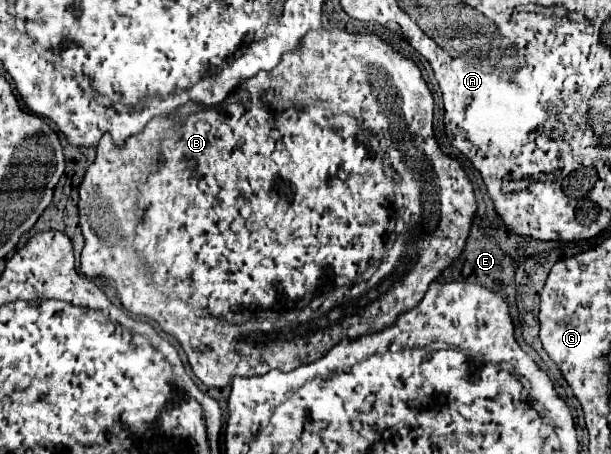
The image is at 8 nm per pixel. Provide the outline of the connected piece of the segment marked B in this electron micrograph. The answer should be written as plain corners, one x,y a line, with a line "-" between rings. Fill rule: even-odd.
320,28
308,32
298,52
282,56
282,62
272,70
262,72
262,94
238,102
234,94
218,106
198,106
186,102
174,110
174,122
154,138
162,146
162,162
150,174
150,154
146,154
144,130
130,136
124,146
114,146
112,136
104,134
96,146
96,158
86,168
84,180
78,184
78,212
84,234
82,272
90,278
102,276
112,282
122,306
142,318
158,322
158,326
174,336
188,356
188,364
196,378
206,386
224,388
234,376
258,376
272,368
290,372
302,364
310,364
332,350
342,338
358,338
372,334
396,320
398,314
418,304
430,282
462,254
472,220
476,216
476,196
472,182
456,158
446,156
434,138
432,94
418,66
394,52
376,34
350,34
340,28
-
274,306
278,306
278,346
274,346

